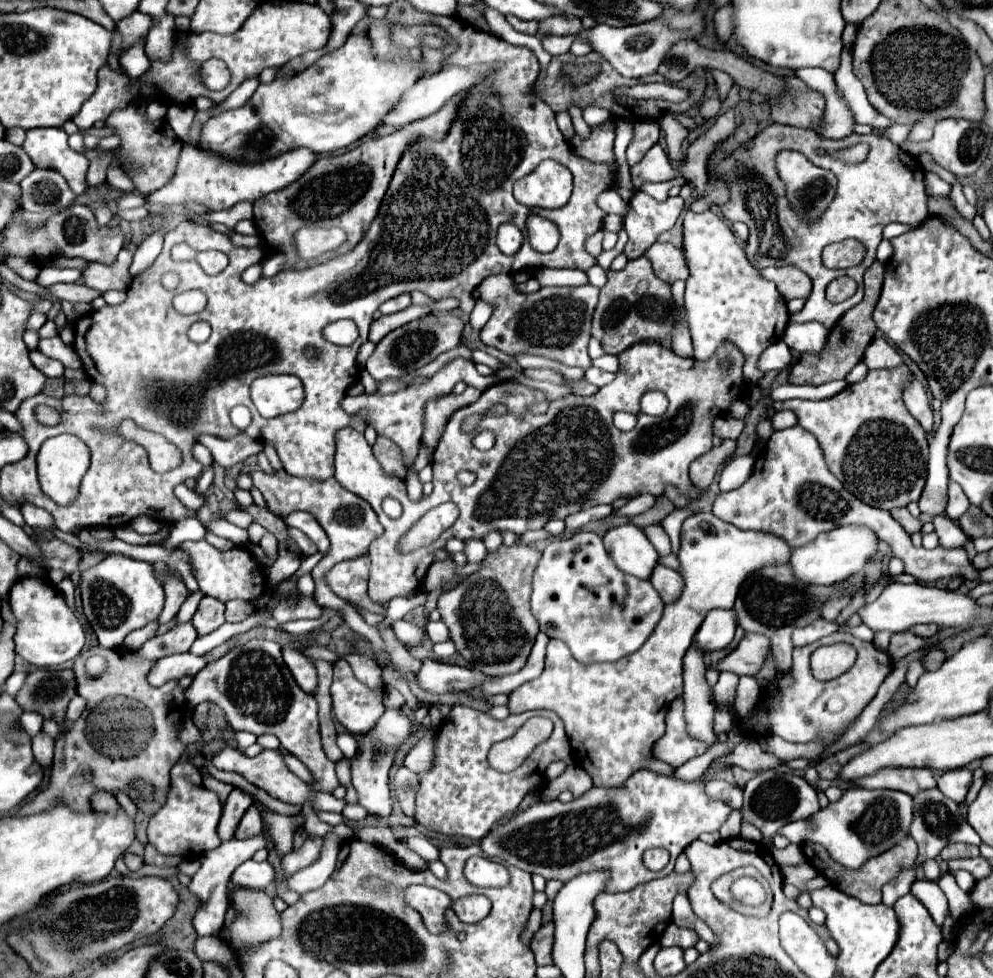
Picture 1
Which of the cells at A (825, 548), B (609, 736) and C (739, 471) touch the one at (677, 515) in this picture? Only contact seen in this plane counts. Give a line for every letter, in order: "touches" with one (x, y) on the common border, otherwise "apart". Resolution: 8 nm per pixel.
A: apart
B: touches (680, 533)
C: apart

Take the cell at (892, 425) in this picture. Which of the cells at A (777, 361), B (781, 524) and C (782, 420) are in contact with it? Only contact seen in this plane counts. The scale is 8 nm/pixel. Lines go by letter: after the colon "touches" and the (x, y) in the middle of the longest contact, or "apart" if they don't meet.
A: apart
B: touches (835, 475)
C: touches (792, 411)

